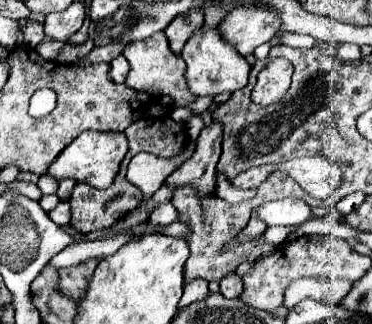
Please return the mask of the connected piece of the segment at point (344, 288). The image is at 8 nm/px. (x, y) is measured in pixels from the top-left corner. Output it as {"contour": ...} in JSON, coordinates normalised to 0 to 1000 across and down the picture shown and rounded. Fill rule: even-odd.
{"contour":[[[801,858],[763,907],[763,944],[790,951],[817,920],[844,920],[882,944],[909,944],[946,889],[946,870],[909,858]]]}

